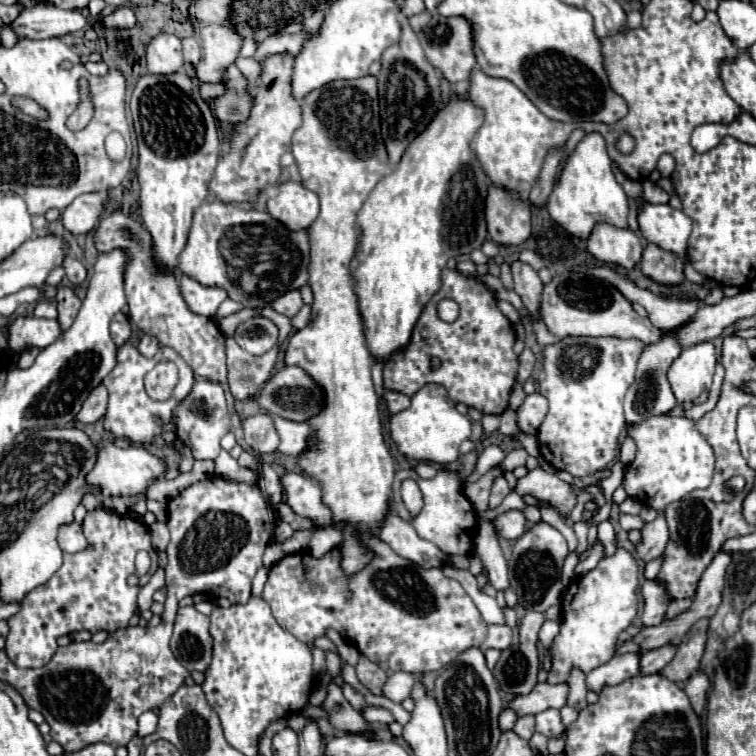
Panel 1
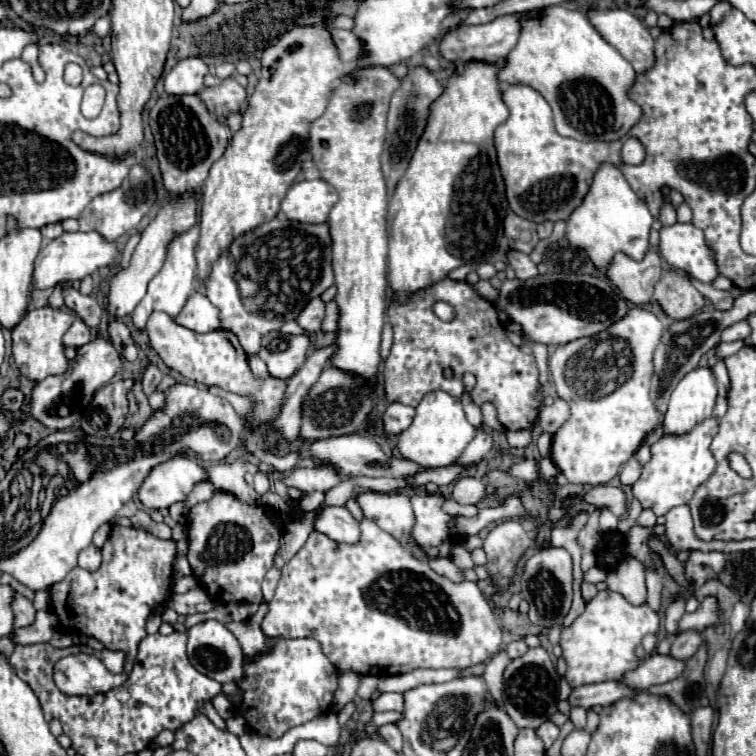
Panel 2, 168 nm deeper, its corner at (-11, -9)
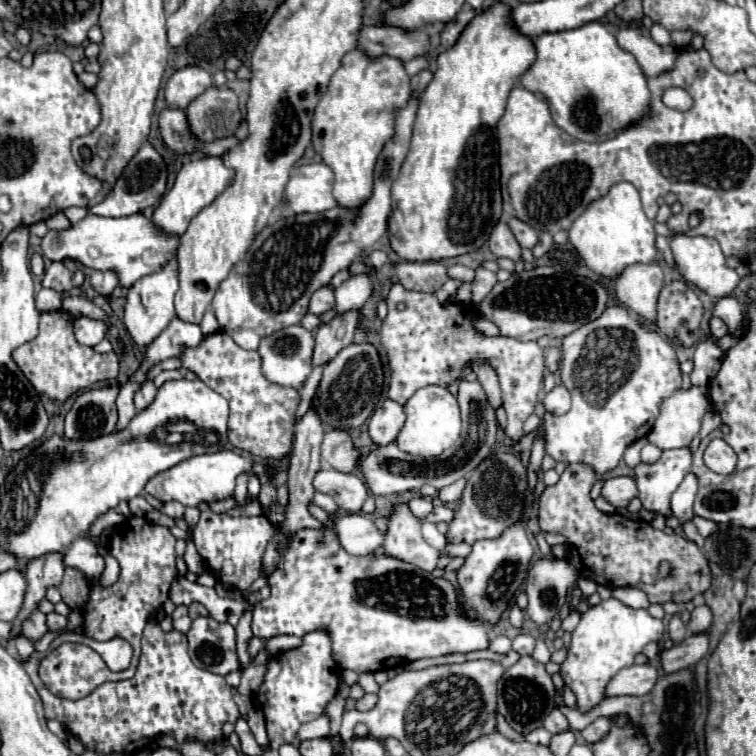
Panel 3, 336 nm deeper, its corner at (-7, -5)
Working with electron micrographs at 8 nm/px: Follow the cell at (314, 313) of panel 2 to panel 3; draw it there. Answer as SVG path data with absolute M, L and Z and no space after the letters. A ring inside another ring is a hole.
M324 285L324 287L320 287L320 289L312 295L312 299L310 299L310 313L322 315L324 311L334 309L334 303L336 303L336 299L334 299L334 289L332 289L330 285Z

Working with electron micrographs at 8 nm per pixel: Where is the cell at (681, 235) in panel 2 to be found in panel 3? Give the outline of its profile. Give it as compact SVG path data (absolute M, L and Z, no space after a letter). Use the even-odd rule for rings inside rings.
M674 235L670 239L670 247L672 247L672 253L674 253L674 261L676 261L676 267L680 271L680 275L696 285L698 289L702 289L704 293L708 293L710 297L728 297L740 283L740 277L734 269L726 267L726 257L718 245L716 239L710 239L710 237L688 237L688 235Z

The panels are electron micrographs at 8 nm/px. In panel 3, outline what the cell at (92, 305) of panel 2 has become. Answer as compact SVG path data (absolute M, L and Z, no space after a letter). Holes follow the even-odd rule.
M52 261L44 273L42 279L44 287L56 289L60 293L66 293L72 289L72 281L70 281L70 269L62 263L62 261Z

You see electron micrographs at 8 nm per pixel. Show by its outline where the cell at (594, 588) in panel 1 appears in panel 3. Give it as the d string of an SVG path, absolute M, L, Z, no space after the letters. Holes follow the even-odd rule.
M608 599L596 607L590 607L574 629L568 659L560 667L564 683L568 683L576 695L576 709L580 713L586 713L600 705L606 699L604 691L610 679L620 669L630 667L644 645L662 641L662 637L664 623L660 619L654 619L646 609L632 609L618 599Z

